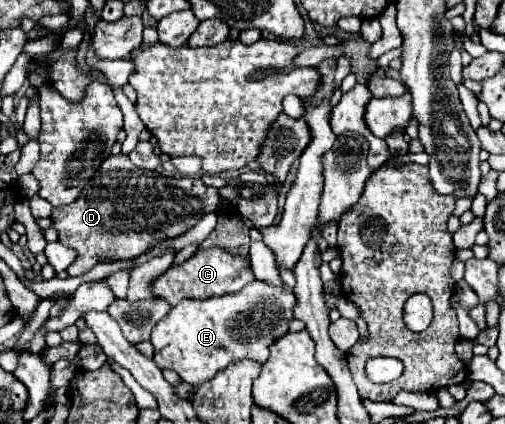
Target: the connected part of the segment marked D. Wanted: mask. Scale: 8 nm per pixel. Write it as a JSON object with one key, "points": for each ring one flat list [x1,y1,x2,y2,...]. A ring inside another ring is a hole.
{"points":[[125,154,105,158,91,180,93,186,87,184,73,204,59,206,51,214,51,226,59,232,59,242,79,250,77,260,67,268,69,276,85,274,101,258,131,260,143,254,151,244,161,244,167,238,185,234,199,222,199,214,203,218,219,206,217,188,205,186,203,180,177,180,141,170,133,166]]}

